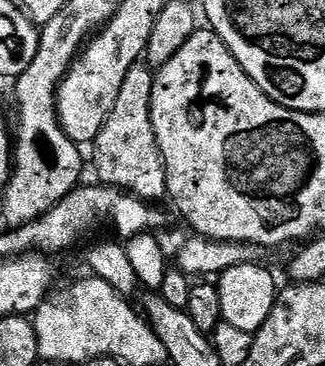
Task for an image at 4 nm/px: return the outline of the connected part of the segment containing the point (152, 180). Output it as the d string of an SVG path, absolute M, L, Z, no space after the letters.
M134 64L121 82L121 91L117 93L117 102L97 134L93 151L95 151L95 168L99 171L100 185L124 192L144 202L159 202L167 196L167 171L157 146L151 117L151 99L155 85L155 72L150 64Z

